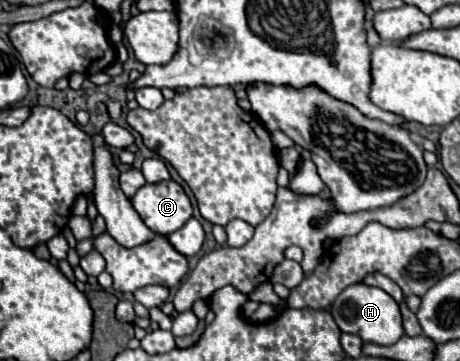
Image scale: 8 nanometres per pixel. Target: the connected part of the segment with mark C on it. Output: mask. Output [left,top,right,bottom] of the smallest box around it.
[132,179,194,235]

